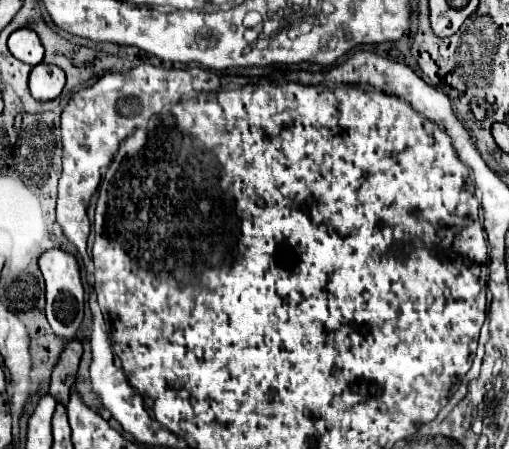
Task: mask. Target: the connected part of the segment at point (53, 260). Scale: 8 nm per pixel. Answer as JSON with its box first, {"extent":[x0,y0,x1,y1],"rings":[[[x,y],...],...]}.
{"extent":[38,249,84,341],"rings":[[[48,249],[40,255],[38,267],[46,281],[46,317],[52,325],[54,333],[60,335],[64,341],[72,339],[82,323],[84,317],[84,289],[80,283],[80,269],[74,255],[62,249]]]}

